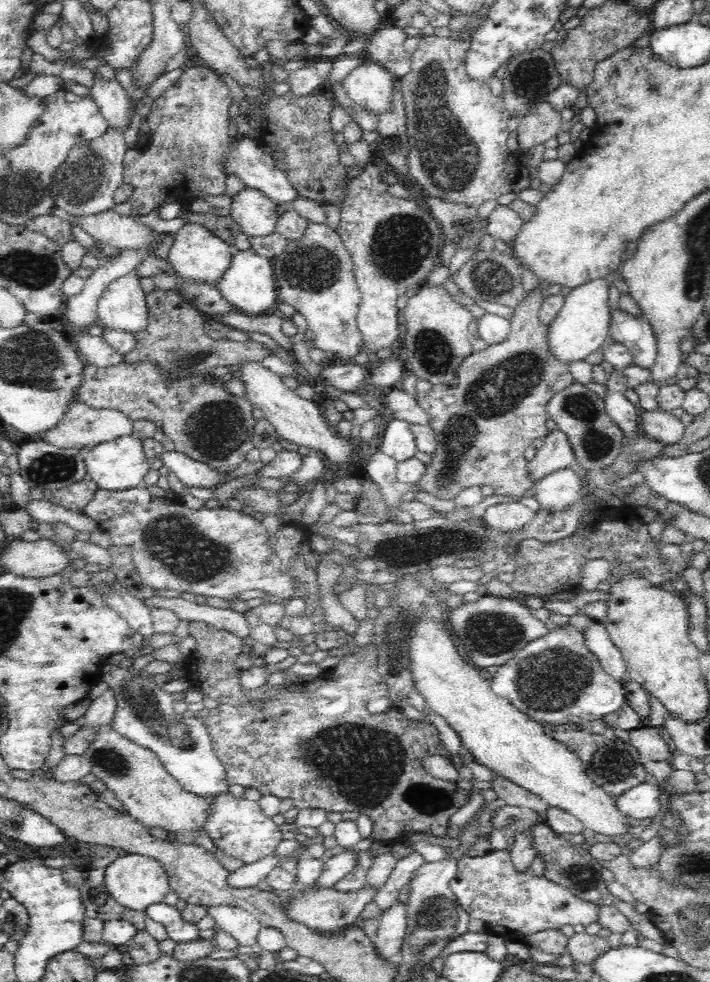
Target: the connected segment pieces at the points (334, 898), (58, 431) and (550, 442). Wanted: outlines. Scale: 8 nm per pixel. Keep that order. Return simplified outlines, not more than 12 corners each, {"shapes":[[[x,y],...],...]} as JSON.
{"shapes":[[[334,887],[286,900],[285,918],[325,938],[354,926],[376,889]],[[76,399],[48,432],[32,436],[60,448],[88,450],[132,435],[119,410]],[[548,432],[528,462],[537,481],[546,473],[574,467],[567,433]]]}

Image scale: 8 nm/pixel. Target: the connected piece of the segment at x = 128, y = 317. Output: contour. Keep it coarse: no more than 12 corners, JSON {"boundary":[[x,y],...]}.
{"boundary":[[136,275],[118,277],[100,297],[103,328],[134,334],[148,326]]}

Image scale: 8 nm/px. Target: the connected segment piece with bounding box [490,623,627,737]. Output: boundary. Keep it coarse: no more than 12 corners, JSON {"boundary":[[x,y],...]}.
{"boundary":[[570,623],[501,665],[496,696],[548,726],[622,709]]}

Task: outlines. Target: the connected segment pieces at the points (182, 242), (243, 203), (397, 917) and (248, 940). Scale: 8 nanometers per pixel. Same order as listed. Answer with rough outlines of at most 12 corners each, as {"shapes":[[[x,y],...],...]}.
{"shapes":[[[193,222],[167,263],[180,279],[217,285],[235,246]],[[245,187],[232,199],[231,218],[246,236],[276,231],[270,197]],[[396,902],[379,920],[378,955],[396,962],[408,928],[408,904]],[[210,907],[238,945],[257,946],[259,920],[242,907]]]}

